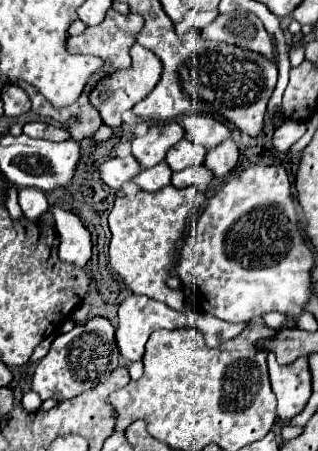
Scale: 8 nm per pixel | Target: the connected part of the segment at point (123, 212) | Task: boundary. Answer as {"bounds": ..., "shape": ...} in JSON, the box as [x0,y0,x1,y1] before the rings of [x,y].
{"bounds":[108,185,206,311],"shape":[[[172,185],[164,187],[158,193],[138,191],[136,197],[118,197],[114,207],[108,215],[112,239],[110,239],[110,267],[112,273],[118,275],[132,293],[148,295],[152,299],[164,301],[172,309],[184,311],[186,297],[182,289],[170,289],[166,279],[174,263],[178,261],[178,241],[184,237],[186,219],[192,215],[194,209],[206,203],[206,195],[200,193],[196,187],[176,189]]]}

